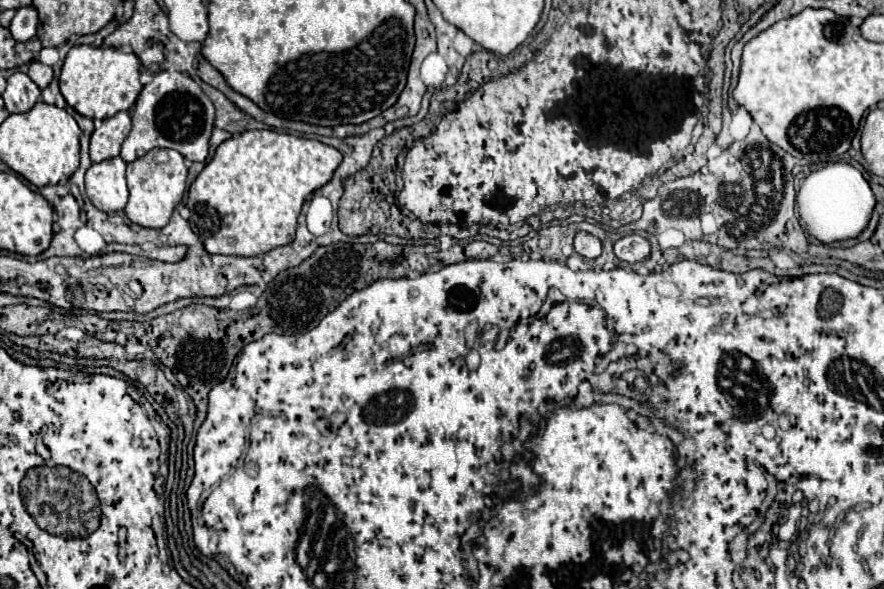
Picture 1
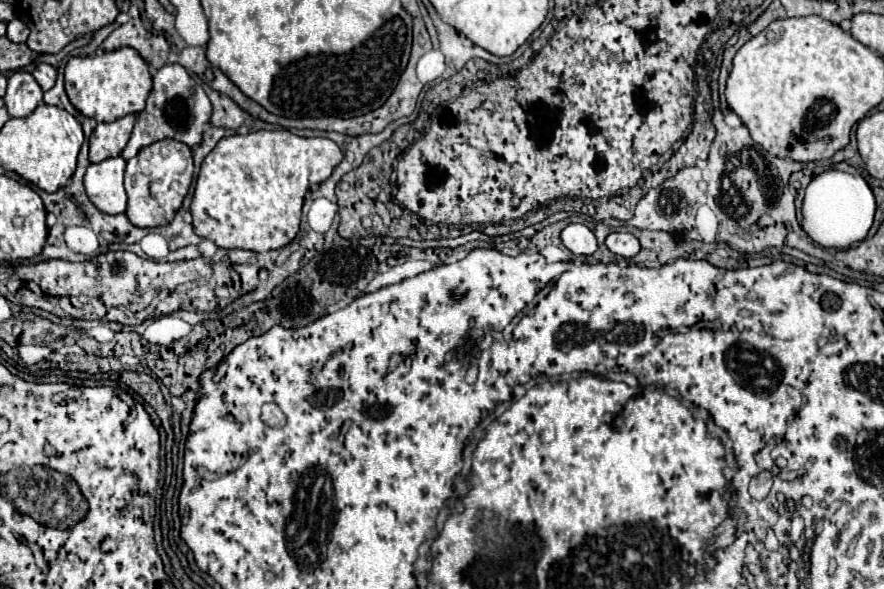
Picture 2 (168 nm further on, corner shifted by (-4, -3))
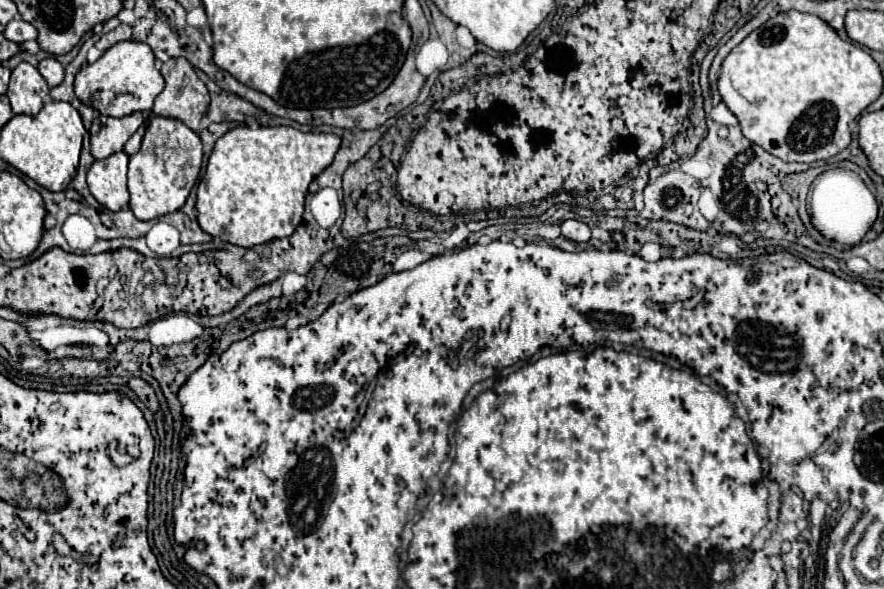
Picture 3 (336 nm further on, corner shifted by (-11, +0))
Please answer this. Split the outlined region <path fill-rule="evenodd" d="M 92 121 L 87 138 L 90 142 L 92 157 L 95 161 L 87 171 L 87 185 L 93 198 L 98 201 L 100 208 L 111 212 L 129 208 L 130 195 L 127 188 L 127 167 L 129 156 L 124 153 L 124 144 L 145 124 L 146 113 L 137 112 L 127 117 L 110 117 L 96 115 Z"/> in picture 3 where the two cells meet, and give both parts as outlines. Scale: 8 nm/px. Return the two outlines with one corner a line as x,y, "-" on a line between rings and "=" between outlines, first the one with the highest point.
137,112
119,118
99,114
93,120
87,138
92,157
101,160
123,151
128,139
145,124
146,113
=
123,151
107,159
95,160
87,171
87,185
100,208
111,212
129,208
127,188
129,156

